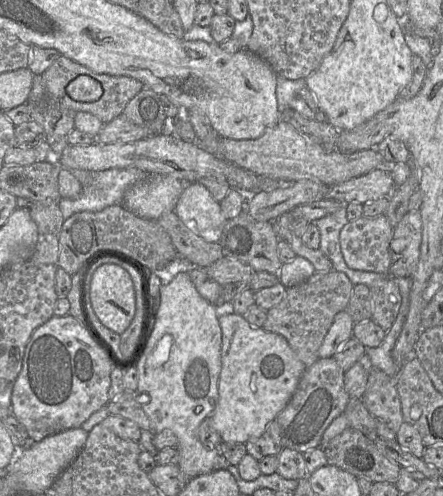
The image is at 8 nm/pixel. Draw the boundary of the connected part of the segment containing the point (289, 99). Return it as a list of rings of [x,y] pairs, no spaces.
[[[277,75],[276,98],[280,113],[286,109],[292,109],[307,119],[315,119],[315,112],[300,96],[300,91],[305,86],[307,86],[306,79],[289,80]]]

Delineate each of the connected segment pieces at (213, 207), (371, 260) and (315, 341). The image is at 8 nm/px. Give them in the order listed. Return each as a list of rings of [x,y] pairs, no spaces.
[[[201,183],[186,184],[174,211],[193,233],[207,242],[219,242],[227,219],[220,202]]]
[[[385,214],[348,221],[339,235],[347,266],[354,270],[389,275],[393,227]]]
[[[334,269],[327,273],[315,272],[306,281],[286,288],[280,303],[267,311],[262,328],[283,336],[299,360],[306,368],[310,367],[319,359],[318,350],[335,315],[347,308],[353,286],[343,272]]]

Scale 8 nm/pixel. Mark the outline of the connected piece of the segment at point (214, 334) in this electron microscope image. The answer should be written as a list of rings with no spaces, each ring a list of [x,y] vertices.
[[[181,270],[174,276],[171,282],[169,282],[166,285],[162,285],[161,287],[160,305],[156,313],[154,328],[151,337],[149,339],[147,348],[145,350],[145,353],[140,359],[137,367],[138,368],[137,392],[139,393],[139,395],[147,394],[149,397],[148,403],[142,405],[142,407],[152,423],[152,431],[150,432],[155,434],[165,429],[169,429],[175,434],[178,440],[176,446],[179,452],[178,466],[188,480],[191,480],[196,476],[207,474],[218,469],[227,469],[227,466],[229,464],[225,460],[219,449],[207,449],[205,446],[203,446],[203,444],[200,442],[198,438],[198,427],[201,424],[201,422],[213,411],[218,400],[218,382],[219,382],[219,376],[222,367],[222,363],[221,363],[222,331],[219,325],[218,316],[223,314],[230,314],[230,313],[233,313],[232,302],[224,303],[221,306],[214,306],[213,304],[209,303],[203,297],[201,297],[201,295],[197,292],[194,284],[192,283],[189,277],[188,270]]]

